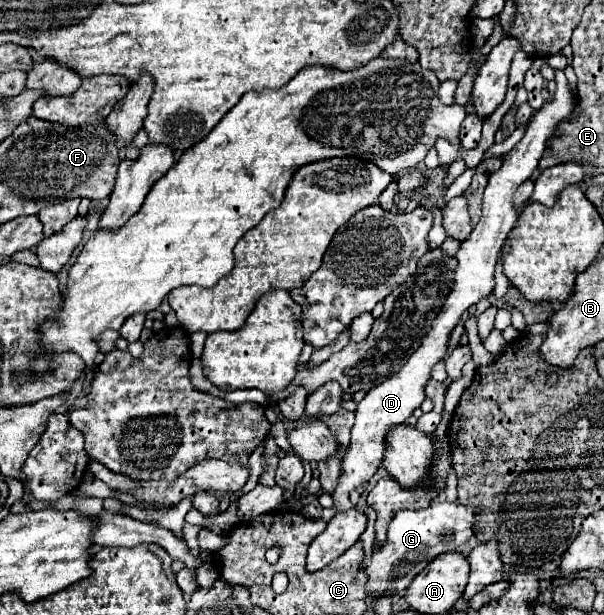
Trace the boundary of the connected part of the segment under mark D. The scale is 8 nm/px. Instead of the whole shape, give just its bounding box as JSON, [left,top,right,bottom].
[332,70,576,511]

